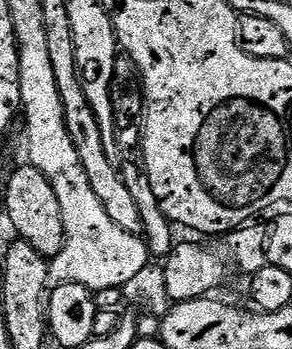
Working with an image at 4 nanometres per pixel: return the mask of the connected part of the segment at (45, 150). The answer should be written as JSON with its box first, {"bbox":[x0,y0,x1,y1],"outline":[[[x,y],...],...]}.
{"bbox":[25,128,150,293],"outline":[[[67,128],[25,129],[25,139],[29,145],[28,162],[49,179],[61,206],[62,222],[65,225],[66,241],[62,251],[49,263],[50,271],[46,279],[48,292],[69,283],[85,286],[95,293],[107,288],[122,288],[150,264],[148,242],[138,234],[121,230],[110,219],[89,183],[80,153]]]}

